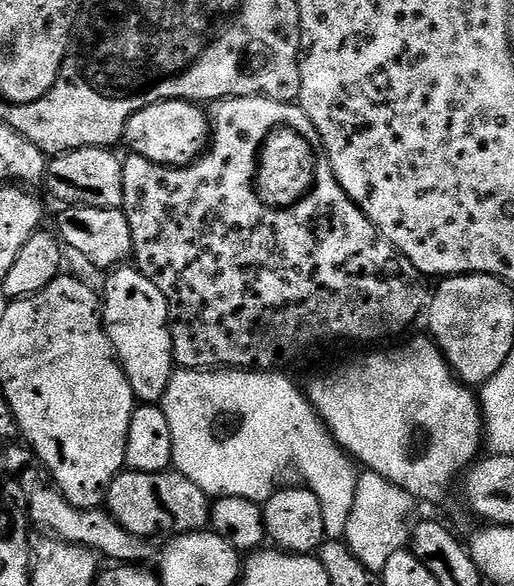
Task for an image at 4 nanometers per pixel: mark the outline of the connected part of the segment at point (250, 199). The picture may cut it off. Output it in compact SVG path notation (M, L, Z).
M229 96L227 100L214 100L210 104L210 147L205 151L204 155L198 160L192 161L191 164L185 164L178 168L172 168L169 164L155 164L146 158L135 154L128 154L123 157L124 169L122 170L122 190L124 191L124 202L122 211L126 214L126 222L130 226L130 234L132 235L132 254L131 259L134 266L146 278L150 278L150 282L154 282L154 286L158 288L162 294L165 304L168 305L168 327L172 329L172 359L181 369L184 370L255 370L258 372L270 372L279 369L280 364L284 364L287 360L292 360L295 356L300 356L303 352L311 350L315 344L328 344L331 340L380 340L383 336L388 336L391 332L396 332L399 328L404 328L407 324L412 324L416 320L416 315L421 315L422 304L420 308L420 300L416 297L416 280L413 269L402 259L399 252L392 247L391 244L382 239L380 232L366 218L366 214L362 214L362 210L357 204L351 200L346 194L346 190L342 190L342 186L338 182L338 178L333 174L332 167L329 166L327 159L320 158L315 161L315 180L311 188L296 204L290 205L288 208L268 208L259 198L259 194L254 183L254 165L260 157L260 150L267 140L267 136L273 132L273 129L289 128L301 135L309 144L316 146L320 143L320 135L318 130L314 130L314 122L310 122L310 118L306 118L304 111L300 109L299 103L289 102L287 100L271 100L268 96Z

